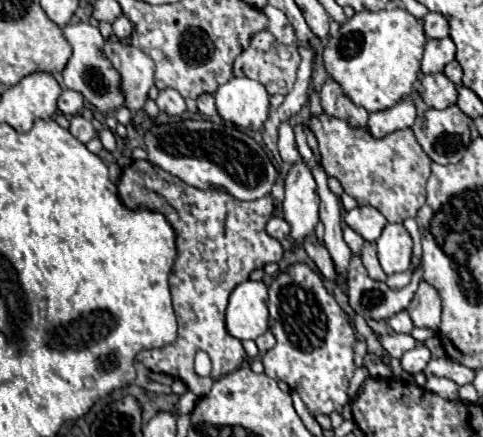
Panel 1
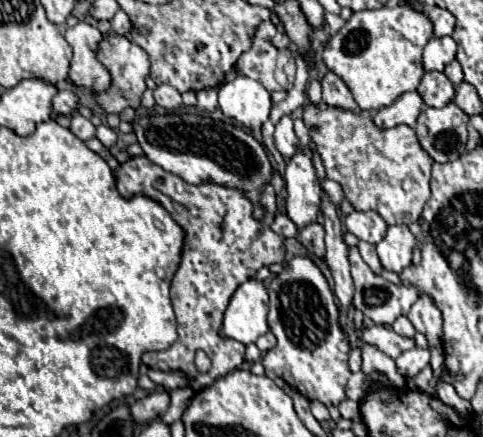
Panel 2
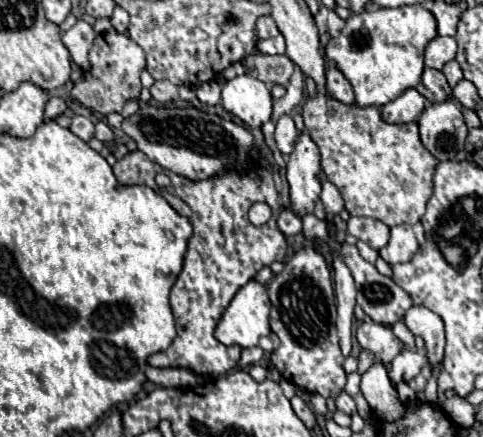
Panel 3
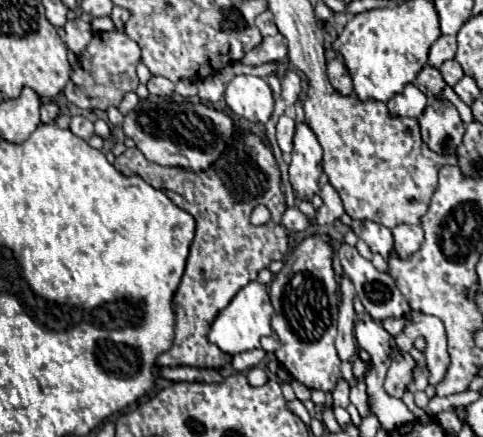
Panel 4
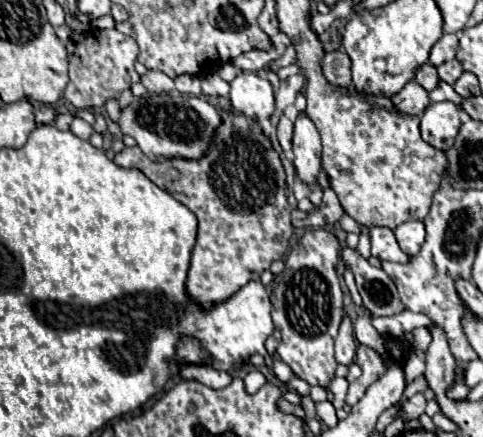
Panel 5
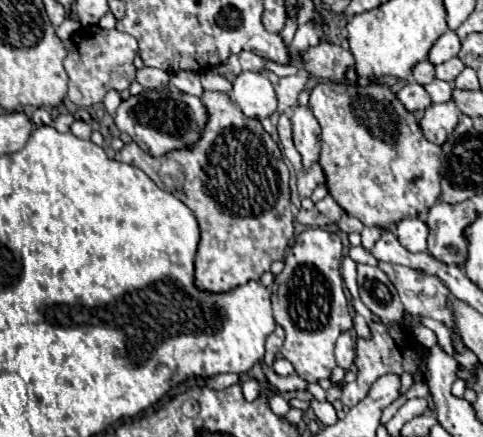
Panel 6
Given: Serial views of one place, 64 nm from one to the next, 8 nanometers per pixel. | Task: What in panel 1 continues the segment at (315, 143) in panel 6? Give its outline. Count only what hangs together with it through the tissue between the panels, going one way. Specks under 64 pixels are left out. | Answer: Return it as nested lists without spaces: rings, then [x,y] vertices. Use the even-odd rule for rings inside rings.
[[[296,160],[286,176],[286,198],[284,198],[284,218],[292,226],[290,238],[302,242],[314,232],[318,224],[320,198],[316,192],[316,182],[312,170],[304,160]]]

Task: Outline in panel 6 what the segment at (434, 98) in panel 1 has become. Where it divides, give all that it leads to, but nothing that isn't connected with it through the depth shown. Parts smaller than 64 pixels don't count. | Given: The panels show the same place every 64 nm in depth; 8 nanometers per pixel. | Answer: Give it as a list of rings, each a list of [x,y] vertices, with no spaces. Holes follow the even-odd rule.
[[[428,60],[418,62],[418,64],[412,68],[414,80],[416,80],[418,84],[428,84],[428,82],[432,82],[432,80],[434,80],[434,70],[432,70],[432,68],[434,68],[434,66],[432,66]]]

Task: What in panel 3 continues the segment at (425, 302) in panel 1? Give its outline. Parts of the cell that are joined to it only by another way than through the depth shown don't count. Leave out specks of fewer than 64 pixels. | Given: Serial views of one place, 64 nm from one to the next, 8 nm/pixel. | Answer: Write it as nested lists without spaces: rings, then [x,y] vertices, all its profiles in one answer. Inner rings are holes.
[[[412,306],[406,312],[406,316],[404,316],[404,324],[408,326],[408,330],[414,336],[422,336],[424,338],[426,356],[428,356],[430,366],[442,364],[446,336],[444,336],[444,324],[442,324],[440,316],[430,312],[424,306]]]

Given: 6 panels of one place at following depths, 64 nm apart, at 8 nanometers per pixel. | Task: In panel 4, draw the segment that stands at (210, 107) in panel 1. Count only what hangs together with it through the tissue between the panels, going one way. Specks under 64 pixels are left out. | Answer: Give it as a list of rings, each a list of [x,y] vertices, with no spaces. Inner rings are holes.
[[[212,74],[212,76],[208,76],[208,80],[198,82],[198,96],[202,100],[216,102],[224,96],[224,88],[226,88],[226,84],[216,74]]]

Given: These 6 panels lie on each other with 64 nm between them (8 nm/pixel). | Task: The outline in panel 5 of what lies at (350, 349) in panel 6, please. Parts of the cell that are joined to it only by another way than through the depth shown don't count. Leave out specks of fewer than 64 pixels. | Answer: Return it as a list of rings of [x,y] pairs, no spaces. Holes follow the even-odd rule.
[[[346,316],[344,322],[340,324],[340,332],[336,336],[336,362],[350,366],[356,358],[356,348],[358,348],[358,340],[354,336],[354,328],[350,318]]]

